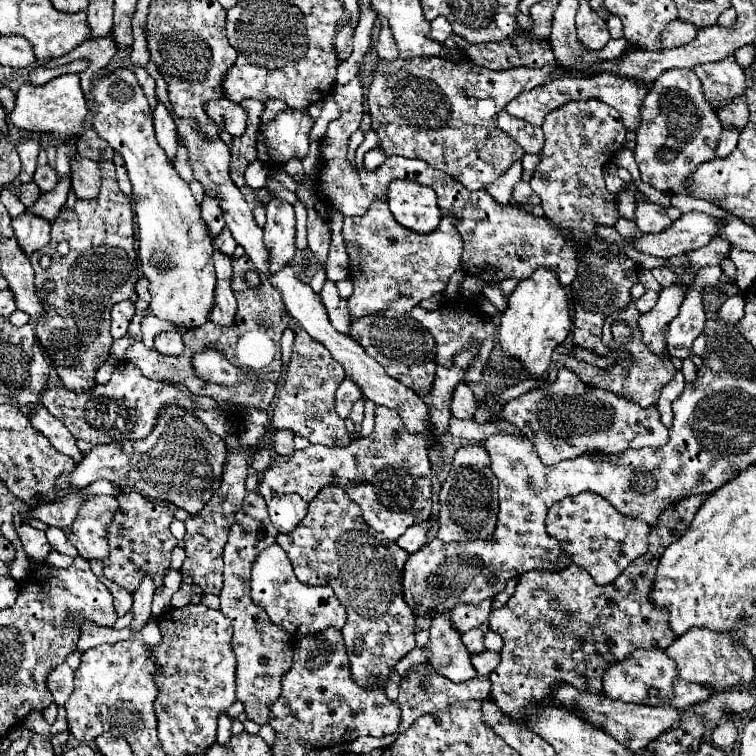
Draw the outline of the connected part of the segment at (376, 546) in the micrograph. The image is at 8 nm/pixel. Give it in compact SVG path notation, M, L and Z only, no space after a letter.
M337 486L323 488L317 498L309 502L309 512L299 528L285 536L277 536L277 544L281 544L281 548L287 552L301 582L313 586L331 586L341 604L349 610L341 632L345 638L353 678L365 686L369 674L379 674L387 680L391 668L409 650L415 648L415 614L407 600L403 600L403 568L409 554L403 552L395 542L387 540L383 534L371 530L361 516L361 508L351 498L347 498L345 490Z

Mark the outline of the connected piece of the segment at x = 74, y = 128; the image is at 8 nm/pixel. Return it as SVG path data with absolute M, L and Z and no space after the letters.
M63 74L43 86L23 84L17 90L15 108L9 114L9 122L25 132L53 132L59 138L73 138L81 134L87 112L88 103L80 87L79 75Z

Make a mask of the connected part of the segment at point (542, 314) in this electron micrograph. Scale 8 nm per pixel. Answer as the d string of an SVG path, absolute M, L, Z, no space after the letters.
M537 268L533 276L521 280L513 294L509 296L507 310L501 314L499 324L499 342L505 356L519 358L525 366L527 376L547 378L547 366L557 344L561 344L571 332L571 304L569 292L551 268Z

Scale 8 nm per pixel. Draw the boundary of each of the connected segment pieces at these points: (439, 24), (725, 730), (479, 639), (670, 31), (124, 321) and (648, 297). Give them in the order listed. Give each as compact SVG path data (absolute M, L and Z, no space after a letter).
M439 16L439 18L435 18L435 20L431 22L431 32L429 32L429 36L431 36L433 40L445 42L451 34L453 34L453 30L451 30L451 24L449 24L449 20L447 20L445 16Z
M729 718L729 720L721 722L719 726L715 726L711 738L713 738L713 744L717 748L721 748L723 752L731 752L733 750L733 744L737 740L737 734L739 734L739 730L737 730L735 722Z
M473 628L469 632L463 634L463 644L467 646L467 650L471 654L481 654L485 650L485 634L479 630L479 628Z
M673 20L671 24L667 24L667 28L661 34L663 40L663 48L677 48L683 44L689 44L691 40L695 40L699 28L695 24L687 24L683 20Z
M131 300L115 304L115 308L111 310L111 336L115 340L123 338L127 334L127 326L129 326L133 314L135 314L135 306Z
M647 290L639 300L637 300L637 308L639 308L639 312L649 312L655 304L657 304L657 296L659 296L659 292L655 292L655 290Z

